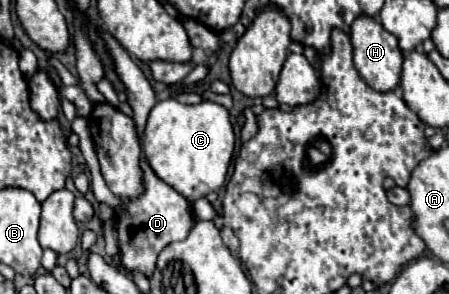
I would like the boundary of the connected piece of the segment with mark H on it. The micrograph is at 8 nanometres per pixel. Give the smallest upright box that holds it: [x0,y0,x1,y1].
[351,18,403,92]

